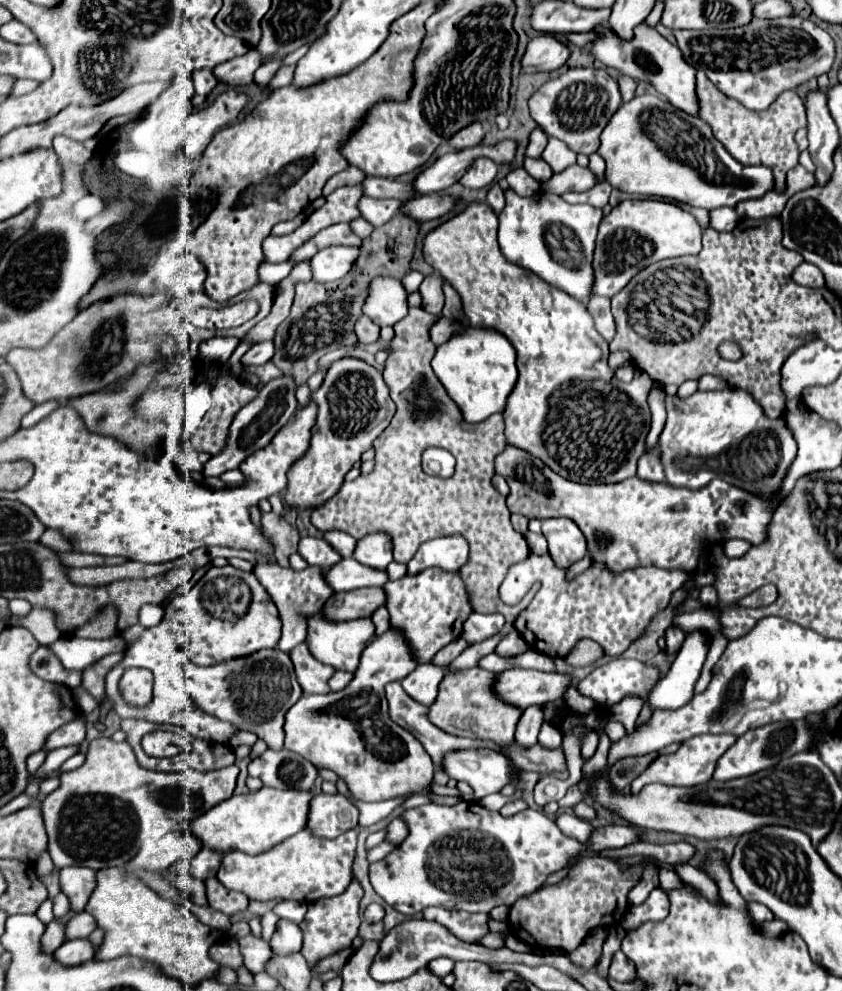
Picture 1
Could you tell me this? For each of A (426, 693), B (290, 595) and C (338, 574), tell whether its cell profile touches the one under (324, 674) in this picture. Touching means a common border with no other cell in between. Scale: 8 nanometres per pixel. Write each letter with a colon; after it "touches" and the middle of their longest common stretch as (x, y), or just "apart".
A: apart
B: touches (295, 645)
C: apart

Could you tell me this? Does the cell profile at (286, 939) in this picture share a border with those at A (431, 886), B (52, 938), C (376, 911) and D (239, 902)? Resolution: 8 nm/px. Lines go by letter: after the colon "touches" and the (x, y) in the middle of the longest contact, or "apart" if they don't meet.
A: apart
B: apart
C: apart
D: apart

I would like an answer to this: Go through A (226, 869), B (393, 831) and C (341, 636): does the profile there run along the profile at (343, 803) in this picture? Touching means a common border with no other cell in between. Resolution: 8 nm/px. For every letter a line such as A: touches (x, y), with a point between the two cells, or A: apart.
A: touches (329, 837)
B: apart
C: apart

